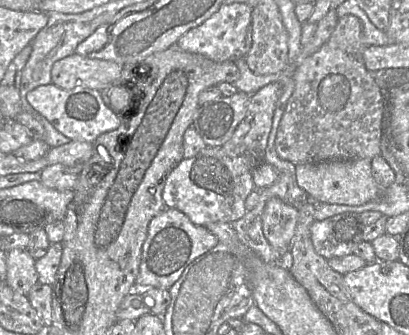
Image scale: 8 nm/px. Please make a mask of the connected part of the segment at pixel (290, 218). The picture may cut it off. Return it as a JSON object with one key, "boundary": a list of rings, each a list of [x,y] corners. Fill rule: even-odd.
{"boundary":[[[277,197],[266,203],[262,215],[263,234],[280,257],[290,250],[298,221],[299,210]]]}

